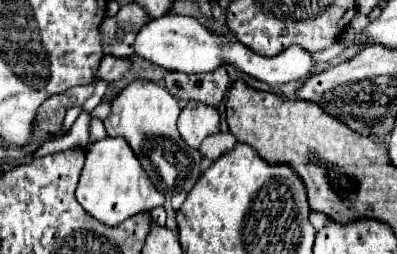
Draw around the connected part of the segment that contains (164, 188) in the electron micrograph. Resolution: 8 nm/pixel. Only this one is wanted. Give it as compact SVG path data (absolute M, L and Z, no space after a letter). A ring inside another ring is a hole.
M135 80L117 96L111 104L111 116L105 120L105 128L109 136L123 136L133 148L135 156L143 164L145 172L153 180L159 192L165 196L173 196L175 192L189 192L199 178L201 154L195 148L189 148L177 132L179 120L179 104L177 100L159 84ZM171 166L173 174L165 174L165 168Z

